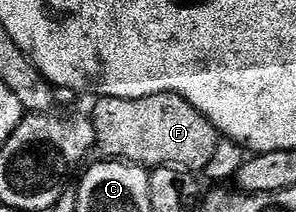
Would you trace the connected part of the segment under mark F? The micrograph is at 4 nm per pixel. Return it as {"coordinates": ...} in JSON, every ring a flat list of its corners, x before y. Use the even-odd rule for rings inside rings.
{"coordinates":[[175,94,143,98,98,98,95,101,94,141,106,160,133,162,136,166,172,166,187,172,202,172,212,160,220,141,216,127,188,100]]}

